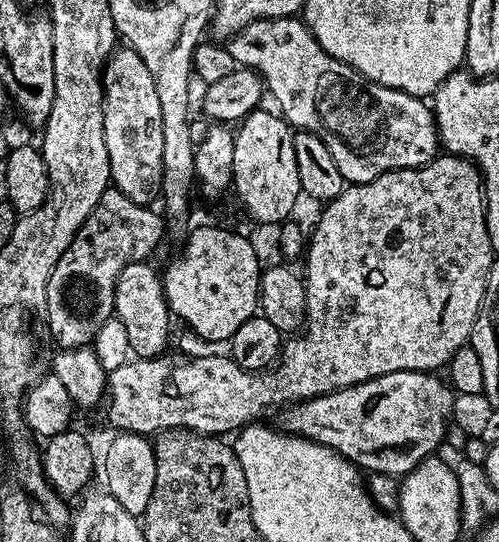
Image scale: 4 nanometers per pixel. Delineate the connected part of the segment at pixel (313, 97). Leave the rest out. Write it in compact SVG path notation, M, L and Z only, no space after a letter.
M281 16L275 20L252 22L229 37L228 49L235 65L252 68L262 77L265 91L274 95L277 111L291 128L316 134L320 142L328 146L343 181L367 184L380 174L401 168L418 168L439 155L434 109L425 99L372 82L352 66L332 58L332 54L325 52L320 42L316 42L310 27L301 19Z

